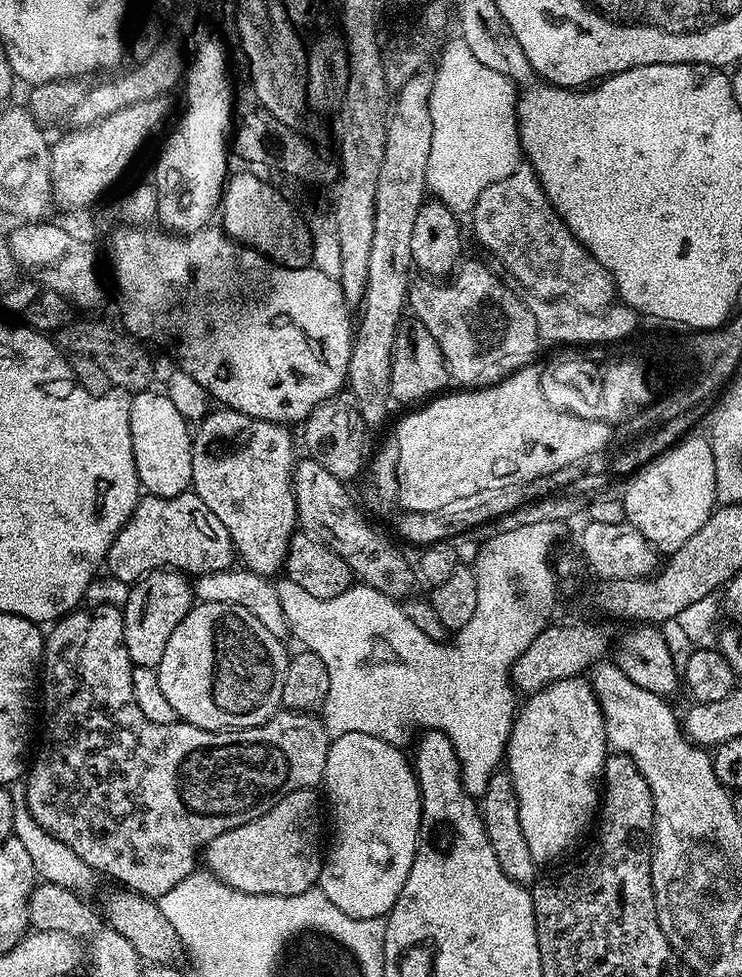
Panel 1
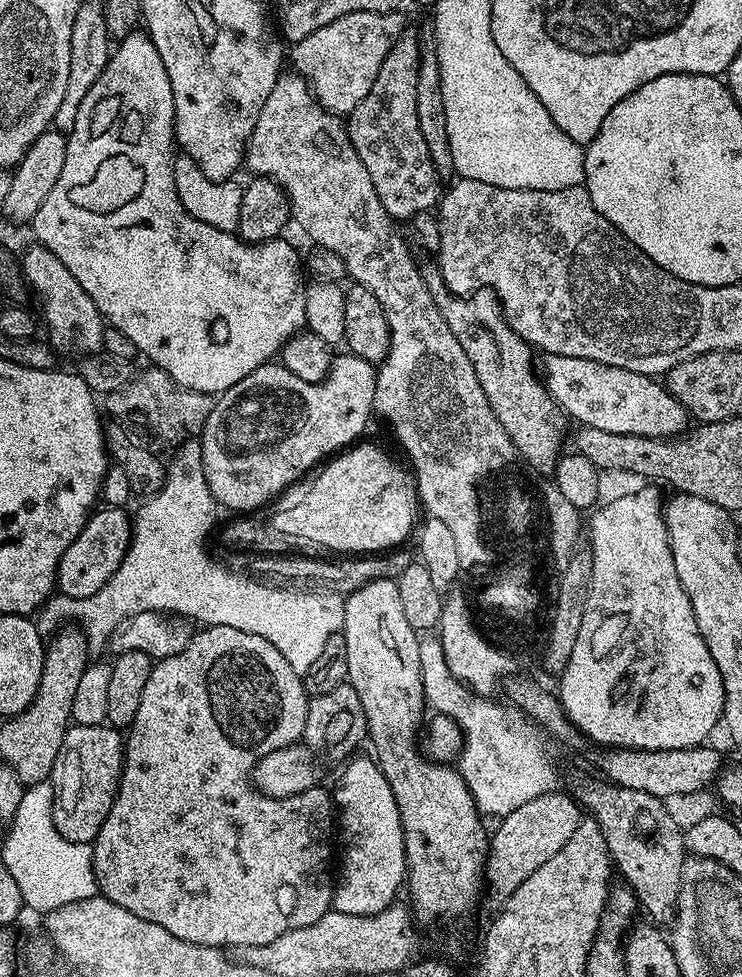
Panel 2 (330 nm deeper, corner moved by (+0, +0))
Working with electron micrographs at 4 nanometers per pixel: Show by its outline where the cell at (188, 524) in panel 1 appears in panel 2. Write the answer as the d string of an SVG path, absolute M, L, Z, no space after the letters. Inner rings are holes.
M104 508L93 511L82 526L78 538L66 546L66 554L56 567L56 583L59 595L70 598L90 598L90 594L98 594L106 582L110 582L110 574L118 570L122 558L132 541L132 520L120 508Z

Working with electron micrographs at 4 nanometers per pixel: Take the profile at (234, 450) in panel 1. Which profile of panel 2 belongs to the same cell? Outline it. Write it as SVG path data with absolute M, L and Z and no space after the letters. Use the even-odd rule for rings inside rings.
M351 354L343 355L335 357L332 369L328 372L328 377L320 384L302 382L302 378L290 374L290 370L286 370L283 363L269 362L258 366L258 370L246 374L246 378L242 378L242 382L230 386L230 390L219 393L215 397L212 409L210 410L210 418L206 418L206 426L200 431L198 439L202 446L202 466L206 474L208 489L221 509L229 508L232 514L247 514L273 503L277 499L276 495L279 492L286 491L299 476L305 475L304 477L307 477L321 462L327 461L341 450L357 443L363 437L360 435L363 434L364 427L368 424L368 419L373 419L374 416L372 403L374 402L374 386L376 385L378 368L377 365L366 362L366 358L358 358Z

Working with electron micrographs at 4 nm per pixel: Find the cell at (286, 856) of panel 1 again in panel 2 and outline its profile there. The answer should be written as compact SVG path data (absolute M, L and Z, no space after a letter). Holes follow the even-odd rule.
M214 624L204 626L189 638L189 644L184 650L174 654L172 657L157 659L152 666L152 673L146 682L146 690L142 690L142 702L138 702L138 714L134 714L134 722L132 727L127 729L126 739L124 741L124 771L120 778L120 788L117 790L116 797L113 798L113 806L106 815L106 820L102 822L101 829L94 841L90 844L92 850L92 865L94 866L94 874L96 875L96 887L99 895L104 896L110 902L114 902L118 906L122 906L122 910L130 910L130 914L138 914L138 918L142 918L146 922L154 922L154 926L162 926L162 930L170 930L170 934L174 934L174 938L182 938L182 942L190 942L191 944L201 944L204 948L227 949L227 944L233 950L249 948L250 946L266 946L268 942L274 942L276 938L282 938L282 934L286 934L290 930L302 930L302 926L310 926L310 922L318 922L318 918L322 918L332 908L332 893L334 891L334 860L332 864L332 832L334 836L334 800L331 795L328 796L323 792L323 787L317 786L308 789L302 795L302 798L272 800L270 797L264 796L257 791L252 782L252 769L264 755L270 754L271 751L279 748L286 748L295 745L297 741L304 735L304 727L306 726L306 714L308 713L309 695L304 688L304 681L301 673L294 670L294 666L290 666L290 662L286 662L286 658L282 658L282 654L278 654L278 650L270 642L266 642L266 638L262 638L258 634L246 634L246 630L234 630L234 626L222 626Z

